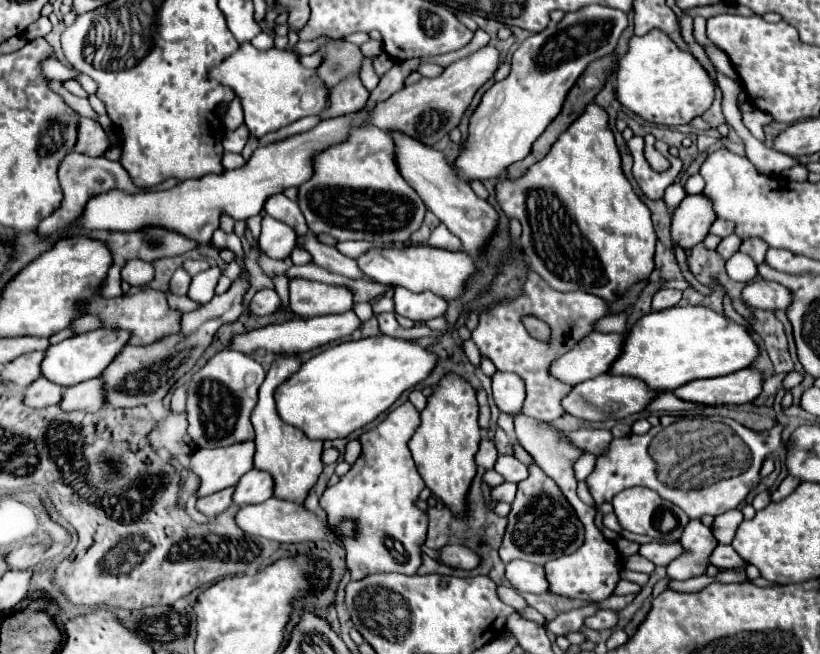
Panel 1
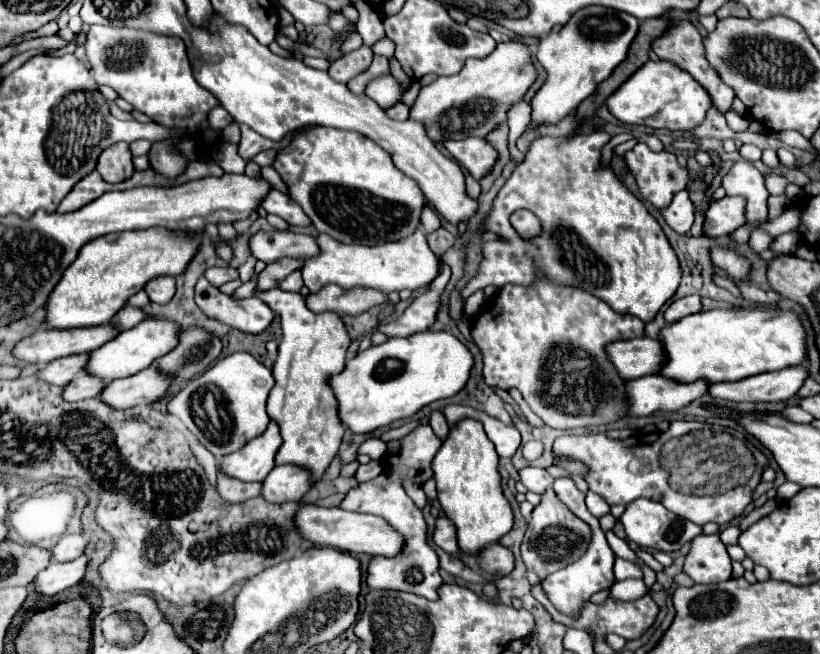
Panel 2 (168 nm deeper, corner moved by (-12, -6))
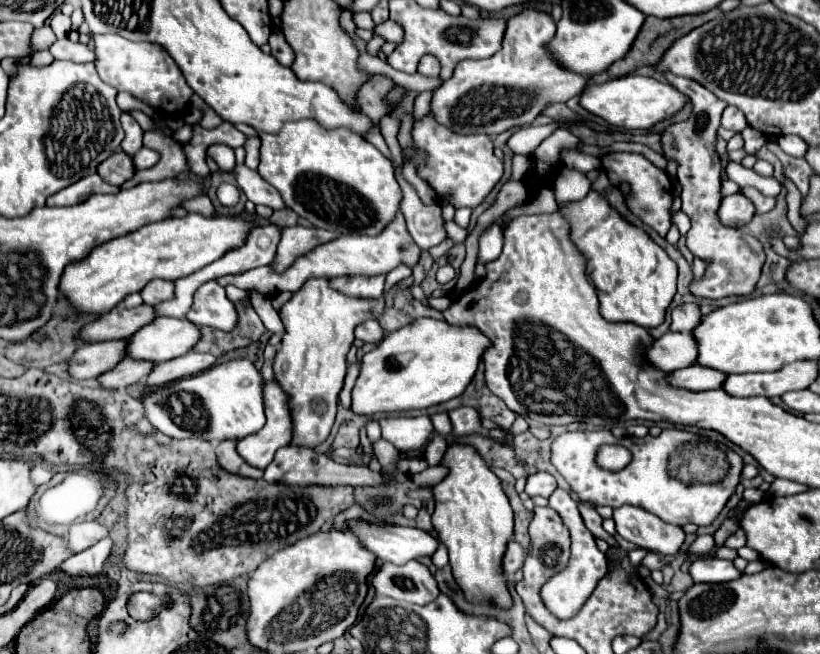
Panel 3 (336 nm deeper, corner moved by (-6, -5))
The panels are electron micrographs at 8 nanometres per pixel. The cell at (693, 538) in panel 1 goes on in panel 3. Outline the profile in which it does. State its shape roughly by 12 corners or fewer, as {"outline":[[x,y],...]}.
{"outline":[[698,557],[690,565],[694,583],[726,583],[742,573],[732,561]]}

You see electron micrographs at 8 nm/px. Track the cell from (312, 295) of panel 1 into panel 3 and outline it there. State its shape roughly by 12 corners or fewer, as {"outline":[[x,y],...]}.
{"outline":[[386,275],[338,277],[330,285],[346,295],[382,297]]}

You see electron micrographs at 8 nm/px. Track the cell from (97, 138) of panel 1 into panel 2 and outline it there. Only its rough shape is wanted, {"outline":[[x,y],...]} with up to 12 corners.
{"outline":[[116,142],[100,154],[96,170],[108,182],[132,176],[128,144]]}

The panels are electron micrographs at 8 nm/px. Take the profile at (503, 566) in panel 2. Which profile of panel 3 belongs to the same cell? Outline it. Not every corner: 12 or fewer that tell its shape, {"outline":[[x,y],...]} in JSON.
{"outline":[[510,541],[504,555],[506,575],[514,575],[524,565],[522,545]]}

